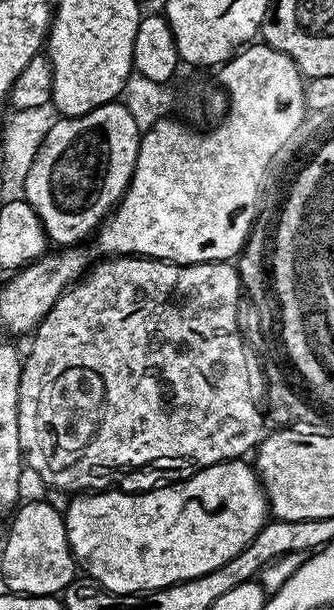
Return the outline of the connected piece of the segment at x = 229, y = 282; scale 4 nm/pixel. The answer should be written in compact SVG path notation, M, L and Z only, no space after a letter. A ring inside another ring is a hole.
M111 257L102 259L102 262L95 264L81 279L74 282L65 293L56 299L54 306L48 311L48 315L39 321L37 329L33 330L34 342L30 350L25 350L22 362L22 374L20 375L20 399L18 400L18 422L20 423L20 447L25 464L43 481L43 486L63 491L106 491L111 487L118 487L122 481L122 469L130 467L142 467L144 469L186 469L191 467L205 467L215 465L221 461L232 461L245 458L257 446L264 436L264 413L254 402L254 389L250 386L250 361L246 358L246 345L242 342L242 329L238 326L238 304L244 301L244 288L239 277L239 270L230 261L205 261L199 265L174 265L170 261L153 261L151 257Z

